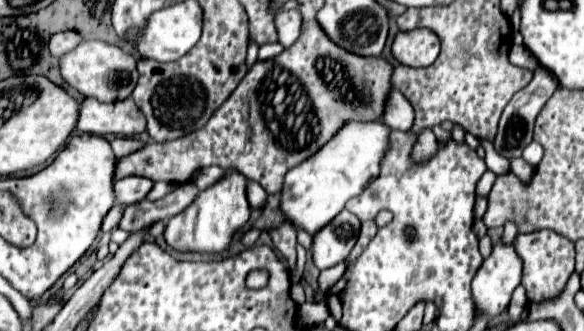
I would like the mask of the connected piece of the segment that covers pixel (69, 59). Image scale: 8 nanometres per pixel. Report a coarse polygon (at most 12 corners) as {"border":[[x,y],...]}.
{"border":[[100,40],[60,58],[64,82],[100,102],[128,98],[136,58]]}

